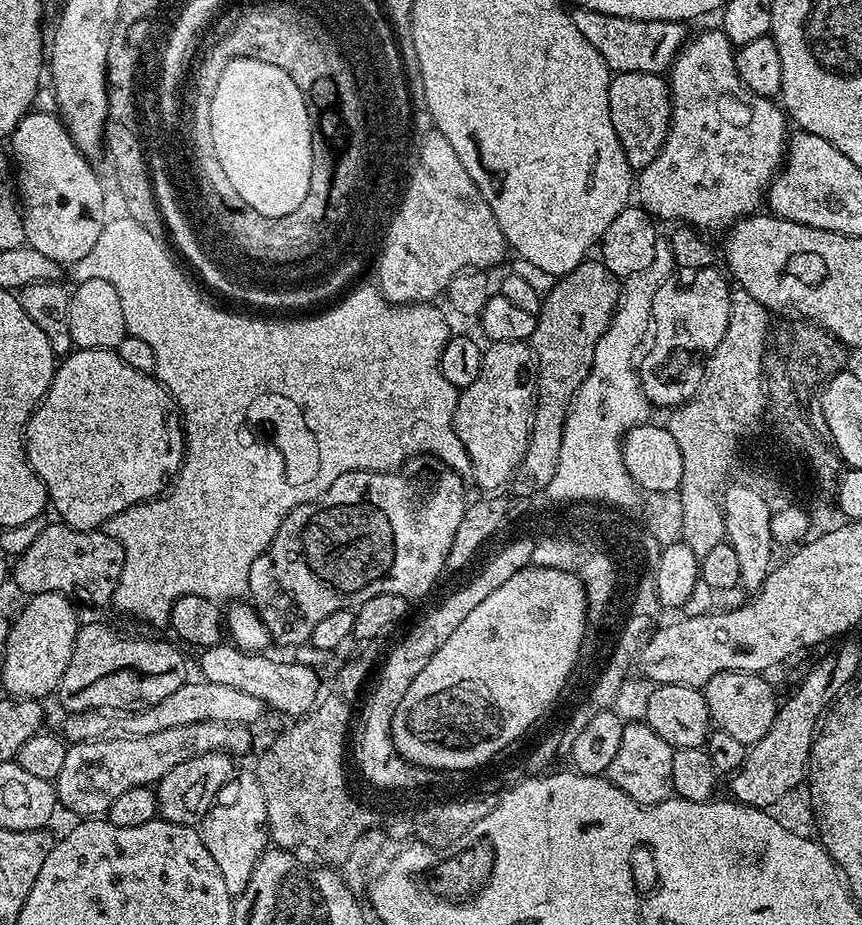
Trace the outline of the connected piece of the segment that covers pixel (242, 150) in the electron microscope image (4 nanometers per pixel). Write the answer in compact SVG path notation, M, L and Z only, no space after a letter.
M254 57L231 60L222 70L213 101L207 104L206 116L210 120L214 150L217 151L222 170L230 178L230 186L234 186L249 209L252 207L260 218L273 218L290 214L301 205L310 189L314 165L314 123L308 116L303 93L285 70L268 62L255 60Z

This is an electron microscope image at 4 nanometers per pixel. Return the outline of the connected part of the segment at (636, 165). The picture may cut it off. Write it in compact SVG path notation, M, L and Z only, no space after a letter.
M618 72L609 79L608 97L610 98L610 122L614 126L614 134L618 134L618 142L626 154L628 164L633 170L644 168L656 157L658 150L668 137L668 124L672 120L672 97L670 84L663 75L654 72Z

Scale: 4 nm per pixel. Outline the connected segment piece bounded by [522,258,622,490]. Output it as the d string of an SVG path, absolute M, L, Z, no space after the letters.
M584 259L573 272L557 279L556 285L542 298L540 315L534 326L530 347L536 370L536 402L532 414L532 432L524 455L522 476L532 490L547 489L556 473L556 453L564 436L564 419L576 391L582 386L594 362L594 346L606 334L616 313L622 291L621 277L615 276L599 259Z

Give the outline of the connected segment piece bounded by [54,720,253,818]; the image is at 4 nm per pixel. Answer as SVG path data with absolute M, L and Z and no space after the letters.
M194 722L190 726L174 726L174 730L162 730L159 734L142 734L141 736L106 737L104 740L82 742L80 744L68 744L66 762L62 765L62 771L55 780L56 799L59 807L68 812L73 812L76 818L100 818L103 817L118 798L126 790L135 788L147 788L155 785L163 776L170 774L178 762L186 762L198 754L207 752L227 752L233 758L239 758L243 752L252 748L251 727L242 724L227 724L226 722Z

